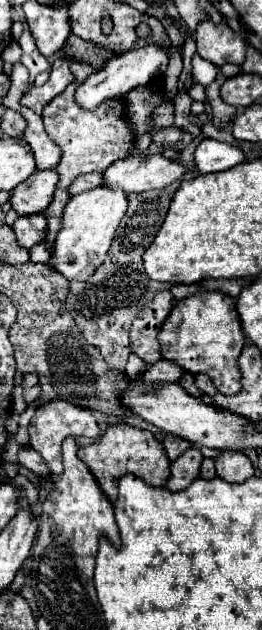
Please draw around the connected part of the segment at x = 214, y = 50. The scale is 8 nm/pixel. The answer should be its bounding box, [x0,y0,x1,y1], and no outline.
[194,20,246,66]

